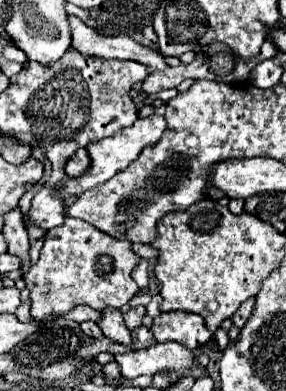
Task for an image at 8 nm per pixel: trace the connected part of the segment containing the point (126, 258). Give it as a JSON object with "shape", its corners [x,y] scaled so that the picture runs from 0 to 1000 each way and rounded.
{"shape":[[[231,552],[217,578],[168,588],[133,675],[84,701],[112,767],[112,813],[133,824],[189,818],[273,777],[322,783],[329,793],[427,788],[483,747],[455,706],[476,675],[483,655],[462,645],[448,614],[406,614],[294,563]]]}

